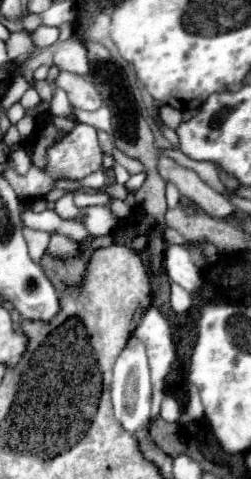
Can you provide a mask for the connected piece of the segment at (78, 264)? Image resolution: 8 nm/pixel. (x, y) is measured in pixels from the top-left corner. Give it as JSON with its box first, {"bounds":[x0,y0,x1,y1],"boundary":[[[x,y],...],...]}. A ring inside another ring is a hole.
{"bounds":[39,235,93,291],"boundary":[[[89,235],[87,239],[79,241],[79,253],[75,257],[59,259],[59,257],[53,257],[51,253],[45,253],[39,263],[45,269],[53,287],[61,291],[65,289],[65,285],[81,285],[91,251],[93,251],[93,237]]]}

